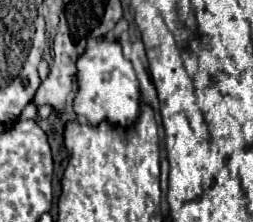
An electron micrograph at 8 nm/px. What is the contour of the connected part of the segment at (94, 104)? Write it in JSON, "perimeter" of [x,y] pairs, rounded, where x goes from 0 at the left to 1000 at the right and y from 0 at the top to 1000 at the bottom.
{"perimeter":[[[439,162],[352,180],[336,243],[304,279],[304,396],[289,405],[289,495],[304,523],[336,523],[352,559],[431,541],[478,577],[518,568],[549,514],[557,405],[526,288],[486,252],[478,207]]]}

